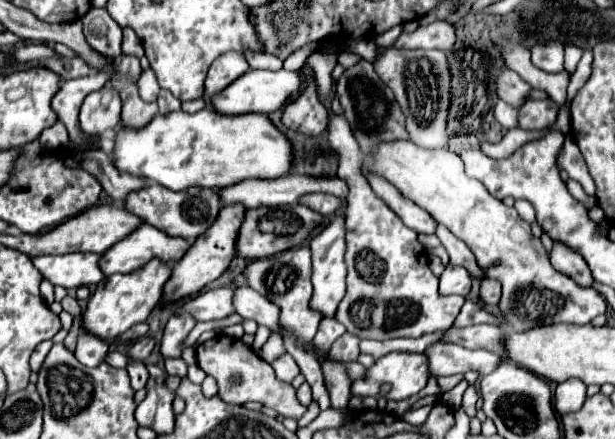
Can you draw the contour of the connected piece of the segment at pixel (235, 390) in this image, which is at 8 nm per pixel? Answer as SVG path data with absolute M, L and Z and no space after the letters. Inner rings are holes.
M216 335L214 339L202 343L196 349L196 361L204 373L212 375L218 381L218 389L220 389L218 395L226 403L242 405L246 401L256 401L256 403L262 403L264 407L278 411L284 417L292 417L292 419L300 419L308 411L308 407L298 403L294 387L290 383L278 381L274 375L274 369L264 359L260 359L252 351L252 347L244 345L240 339L234 339L228 335ZM236 375L240 377L240 381L234 381Z

